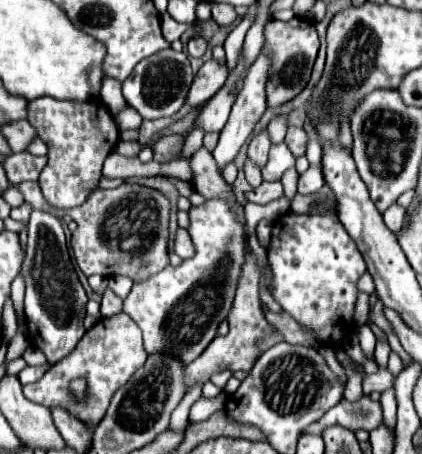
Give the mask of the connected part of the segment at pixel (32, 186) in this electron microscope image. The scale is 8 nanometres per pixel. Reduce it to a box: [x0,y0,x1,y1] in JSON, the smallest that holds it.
[16,181,52,211]

